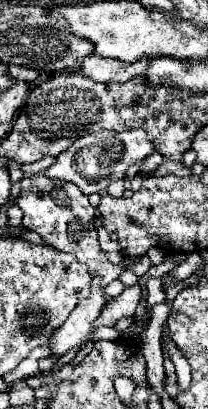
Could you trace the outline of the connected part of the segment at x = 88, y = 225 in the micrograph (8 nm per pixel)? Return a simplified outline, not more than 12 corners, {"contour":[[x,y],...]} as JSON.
{"contour":[[25,172],[17,206],[45,244],[73,252],[105,288],[95,208],[75,184]]}

